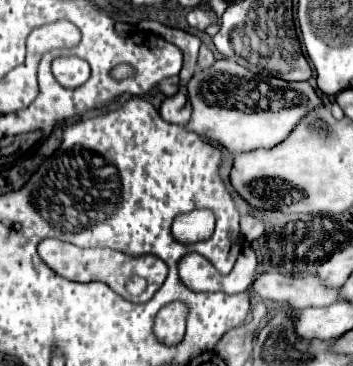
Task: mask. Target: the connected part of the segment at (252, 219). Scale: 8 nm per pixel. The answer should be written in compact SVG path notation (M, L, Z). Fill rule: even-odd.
M245 214L241 216L241 236L251 242L251 240L257 240L265 234L265 222L257 216L251 216L251 214Z

